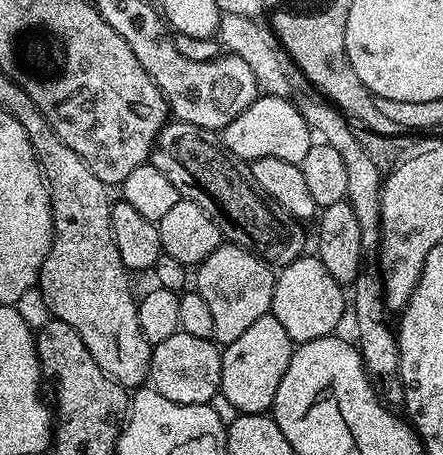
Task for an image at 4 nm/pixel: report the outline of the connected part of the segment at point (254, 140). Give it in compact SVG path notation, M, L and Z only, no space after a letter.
M258 95L257 100L251 102L251 106L247 106L247 110L243 110L243 114L239 114L239 118L235 118L235 122L231 122L223 129L225 151L235 154L246 162L252 162L259 158L283 158L283 162L301 165L303 158L307 158L307 150L311 143L311 137L309 137L311 129L308 122L304 120L302 109L296 108L291 101L292 99L283 96Z

